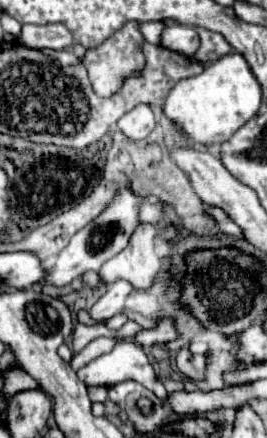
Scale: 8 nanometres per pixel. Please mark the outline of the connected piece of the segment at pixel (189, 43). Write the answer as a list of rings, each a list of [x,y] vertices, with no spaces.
[[[169,24],[163,32],[161,46],[185,56],[193,56],[199,48],[199,36],[191,26],[183,24]]]

